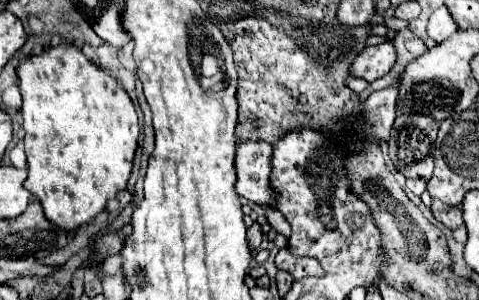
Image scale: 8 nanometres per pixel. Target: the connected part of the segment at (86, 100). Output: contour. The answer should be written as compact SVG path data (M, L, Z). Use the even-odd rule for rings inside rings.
M63 43L49 47L41 55L31 55L17 67L19 89L23 95L23 129L25 129L25 153L27 153L27 179L25 187L39 197L45 217L65 231L73 231L91 217L105 209L105 203L127 187L133 167L133 155L137 149L139 115L129 93L123 85L105 73L97 63L89 61L81 49Z

